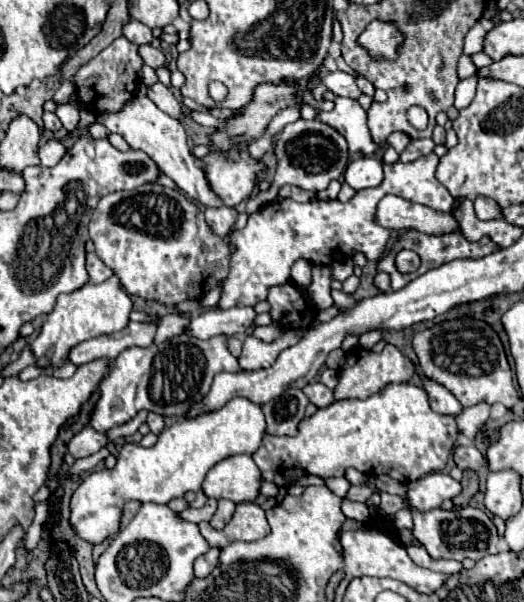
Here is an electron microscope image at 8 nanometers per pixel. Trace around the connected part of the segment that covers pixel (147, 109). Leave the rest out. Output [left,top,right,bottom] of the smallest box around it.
[97,94,221,206]

